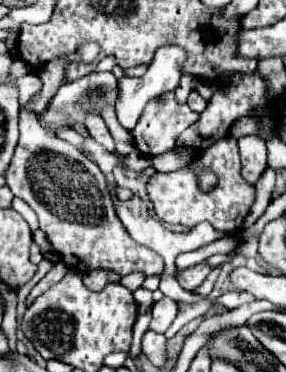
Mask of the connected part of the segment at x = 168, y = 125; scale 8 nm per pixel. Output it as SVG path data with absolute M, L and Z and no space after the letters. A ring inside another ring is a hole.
M173 91L161 94L147 103L139 123L135 125L135 145L143 155L161 155L175 147L177 137L197 121L197 117L199 115L187 105L177 105Z

